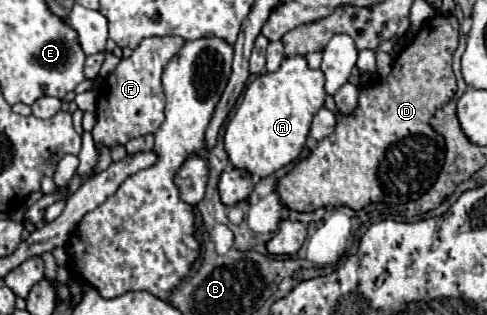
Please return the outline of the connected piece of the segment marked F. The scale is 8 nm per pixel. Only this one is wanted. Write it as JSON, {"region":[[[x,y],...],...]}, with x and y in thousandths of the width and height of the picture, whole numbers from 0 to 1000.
{"region":[[[294,121],[265,184],[248,184],[240,216],[207,260],[199,311],[199,394],[191,406],[195,457],[261,457],[269,438],[318,425],[339,381],[339,305],[331,286],[331,229],[339,203],[372,159],[376,121]]]}

